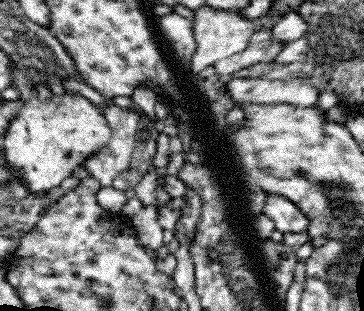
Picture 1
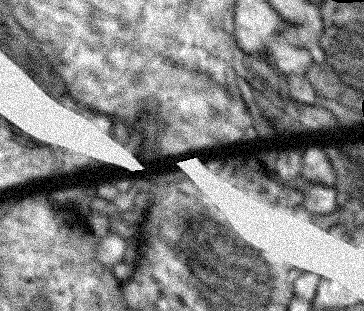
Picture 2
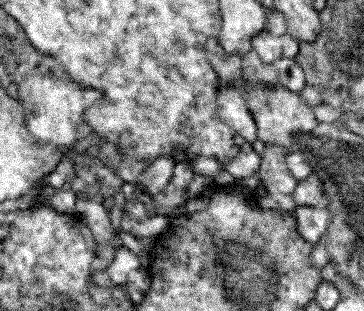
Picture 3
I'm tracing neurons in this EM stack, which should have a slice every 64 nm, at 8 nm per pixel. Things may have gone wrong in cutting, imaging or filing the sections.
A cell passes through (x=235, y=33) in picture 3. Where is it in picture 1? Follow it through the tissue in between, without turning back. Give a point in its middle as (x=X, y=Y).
(x=220, y=39)

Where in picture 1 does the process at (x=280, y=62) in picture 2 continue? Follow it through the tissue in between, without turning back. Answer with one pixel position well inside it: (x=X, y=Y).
(x=253, y=55)

